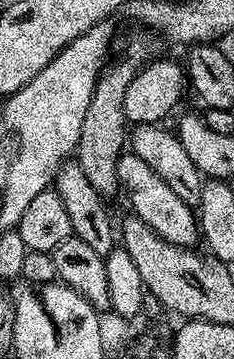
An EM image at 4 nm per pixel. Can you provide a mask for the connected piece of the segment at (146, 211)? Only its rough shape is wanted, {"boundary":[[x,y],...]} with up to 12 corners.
{"boundary":[[136,153],[116,174],[131,212],[166,243],[197,244],[193,206]]}

